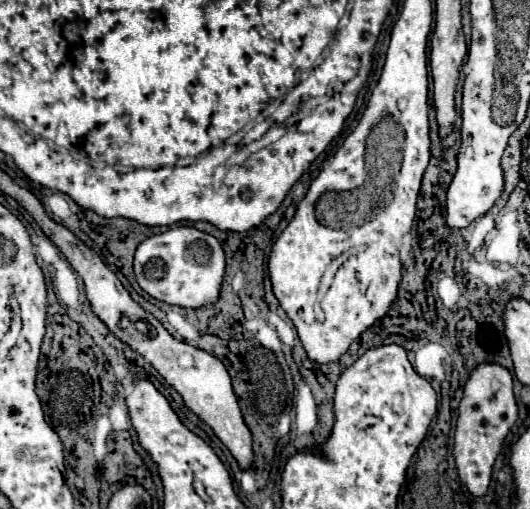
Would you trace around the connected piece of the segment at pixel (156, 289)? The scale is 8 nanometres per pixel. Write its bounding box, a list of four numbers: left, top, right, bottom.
[134,226,226,308]

